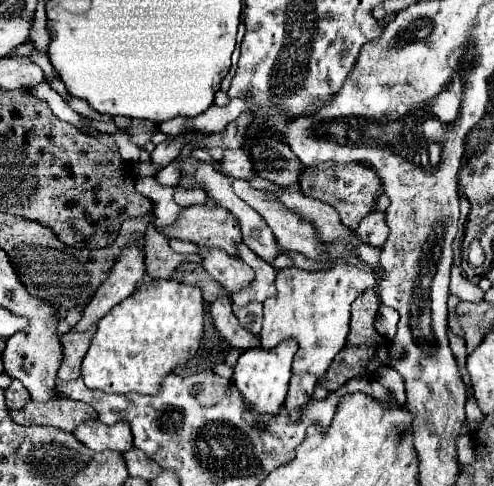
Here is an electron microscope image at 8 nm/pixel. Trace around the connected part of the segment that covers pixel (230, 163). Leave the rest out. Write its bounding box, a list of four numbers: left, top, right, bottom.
[220,149,256,179]

